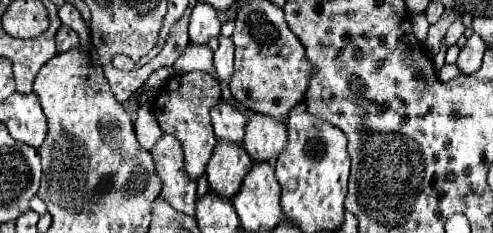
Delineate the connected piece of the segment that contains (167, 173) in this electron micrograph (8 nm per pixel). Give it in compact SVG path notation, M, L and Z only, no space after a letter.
M163 135L159 143L151 149L151 155L155 159L155 167L163 183L161 197L173 209L193 217L197 201L197 183L189 179L183 169L181 143L173 135Z

